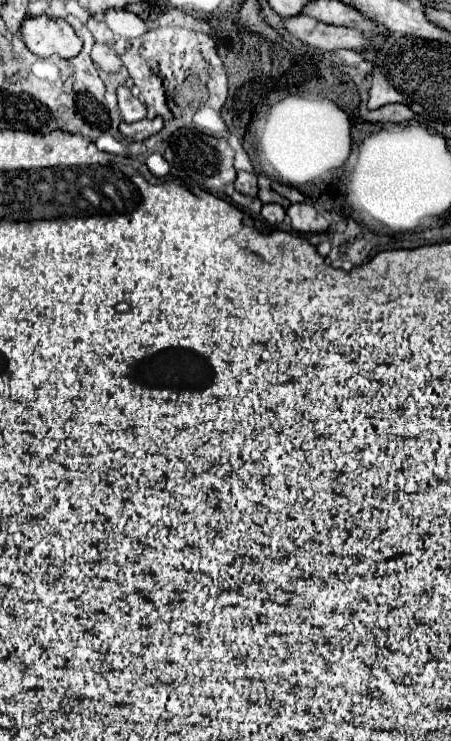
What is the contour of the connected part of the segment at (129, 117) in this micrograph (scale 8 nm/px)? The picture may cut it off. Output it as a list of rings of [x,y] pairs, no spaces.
[[[121,86],[117,90],[117,98],[119,98],[121,116],[123,116],[125,122],[137,122],[137,120],[143,120],[147,116],[147,110],[145,110],[143,102],[139,102],[139,98],[135,98],[129,88]]]

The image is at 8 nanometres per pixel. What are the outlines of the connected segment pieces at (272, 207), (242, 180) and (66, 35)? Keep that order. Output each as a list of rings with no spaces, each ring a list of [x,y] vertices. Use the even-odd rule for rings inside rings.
[[[263,204],[261,208],[261,216],[269,222],[269,224],[281,224],[285,218],[285,210],[279,204]]]
[[[237,172],[235,180],[235,190],[247,196],[257,196],[257,174],[253,172]]]
[[[33,16],[21,24],[25,46],[39,58],[53,54],[69,60],[83,48],[83,40],[65,20],[51,20],[49,16]]]

